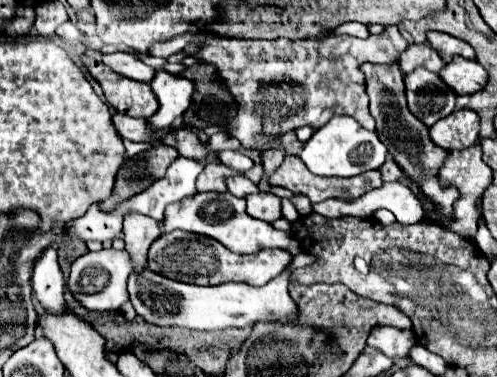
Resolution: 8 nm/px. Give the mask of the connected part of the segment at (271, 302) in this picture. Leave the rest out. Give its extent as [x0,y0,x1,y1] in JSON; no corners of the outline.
[128,268,300,330]

